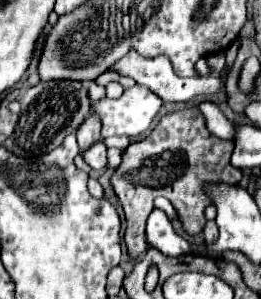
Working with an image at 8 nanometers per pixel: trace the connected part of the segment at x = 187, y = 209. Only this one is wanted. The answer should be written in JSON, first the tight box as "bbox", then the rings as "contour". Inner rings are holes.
{"bbox":[110,109,242,259],"contour":[[[200,109],[170,113],[160,119],[146,139],[130,143],[110,183],[126,215],[124,243],[132,259],[147,249],[146,221],[154,209],[154,199],[160,195],[174,205],[188,235],[198,235],[202,231],[202,211],[210,205],[210,197],[204,191],[206,183],[216,183],[214,177],[232,177],[232,185],[236,185],[242,179],[242,171],[230,167],[232,149],[230,141],[222,141],[208,131]]]}

